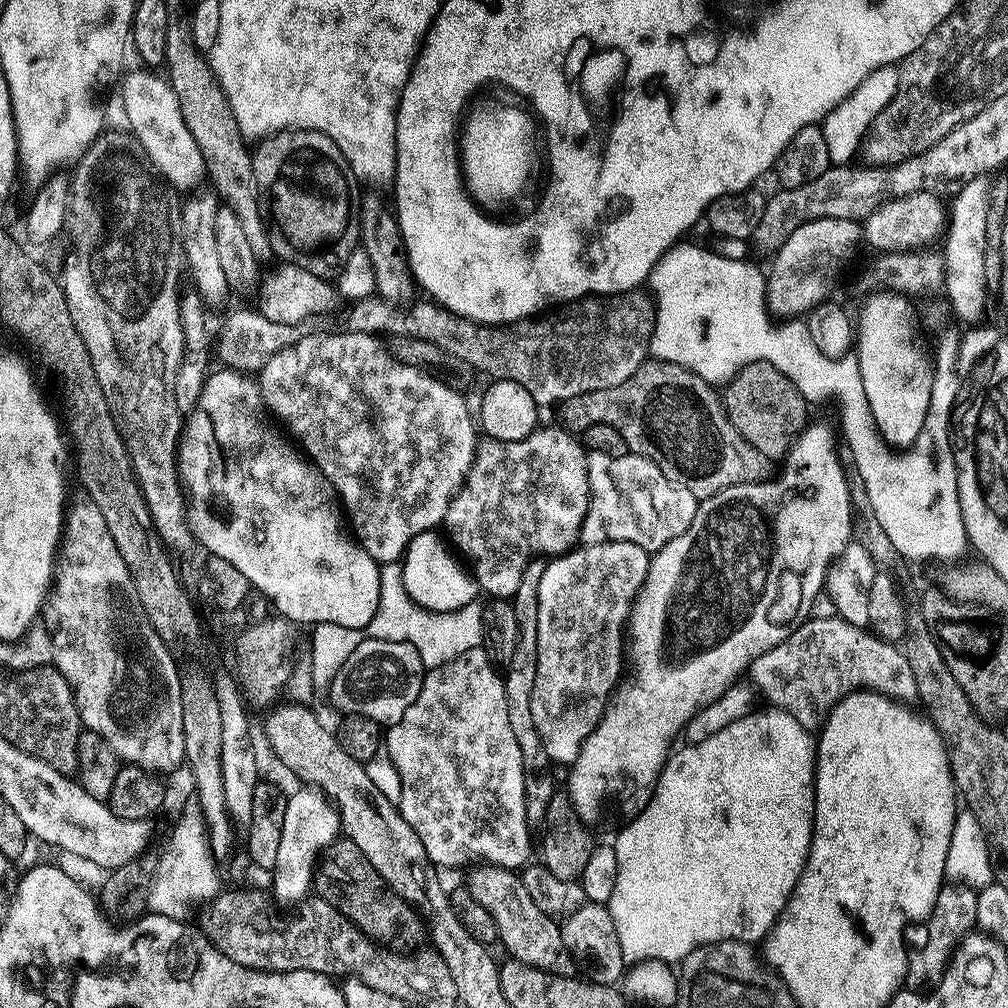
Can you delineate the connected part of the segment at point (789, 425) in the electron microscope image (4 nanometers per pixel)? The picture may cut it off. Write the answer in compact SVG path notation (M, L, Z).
M765 360L750 362L728 381L722 399L724 409L728 412L727 423L738 433L739 439L749 440L754 450L773 462L779 461L779 456L780 459L787 457L810 423L810 405L802 398L798 386L794 386L794 382L790 382L782 370Z

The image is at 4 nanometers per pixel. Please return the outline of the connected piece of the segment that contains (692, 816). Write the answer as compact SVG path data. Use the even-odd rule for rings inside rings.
M764 706L761 712L751 710L718 733L711 734L704 742L698 742L696 745L685 743L681 747L677 747L664 763L664 769L648 805L636 817L627 821L619 829L621 832L617 834L616 840L614 839L618 878L614 882L614 894L608 899L606 907L614 918L614 930L618 930L618 942L622 946L625 961L628 962L679 962L703 944L713 944L719 940L763 941L769 929L776 923L776 917L786 906L788 896L794 890L804 869L804 863L808 860L808 851L812 845L816 805L816 740L813 733L804 728L802 722L798 722L798 718L780 708Z

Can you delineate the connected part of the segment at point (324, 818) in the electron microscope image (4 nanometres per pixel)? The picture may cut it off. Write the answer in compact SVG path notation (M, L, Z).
M300 786L289 795L286 818L282 822L282 842L278 844L278 862L271 873L271 891L276 894L303 896L313 887L314 869L320 853L340 835L340 813L319 787Z

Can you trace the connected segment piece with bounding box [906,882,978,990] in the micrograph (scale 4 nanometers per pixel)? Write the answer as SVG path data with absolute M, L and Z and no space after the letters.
M945 883L934 902L934 910L927 918L928 933L924 936L924 945L913 951L908 957L908 975L906 984L912 990L928 990L939 984L948 969L948 963L956 955L956 947L976 928L978 914L977 889L967 888L964 884Z

